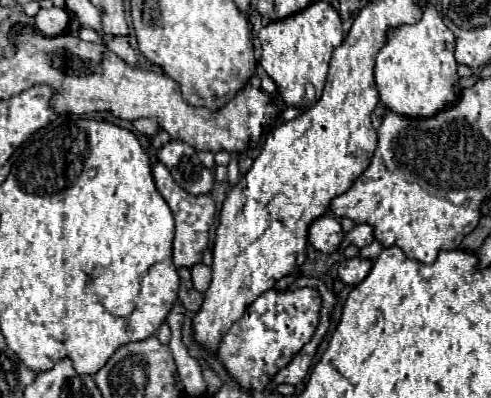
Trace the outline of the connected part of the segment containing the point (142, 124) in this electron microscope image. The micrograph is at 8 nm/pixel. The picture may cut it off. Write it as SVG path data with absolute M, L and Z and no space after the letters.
M138 119L138 121L134 121L134 127L140 131L140 133L146 133L146 135L156 135L156 133L160 133L160 127L158 127L158 123L154 121L154 119Z

